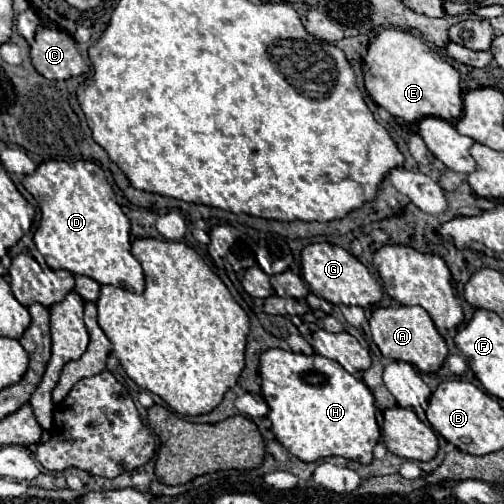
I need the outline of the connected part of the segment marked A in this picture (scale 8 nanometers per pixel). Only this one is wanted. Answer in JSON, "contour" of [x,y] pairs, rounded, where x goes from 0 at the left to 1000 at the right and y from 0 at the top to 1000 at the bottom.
{"contour":[[[754,609],[738,621],[732,645],[740,677],[762,708],[806,716],[841,740],[865,740],[881,724],[889,704],[885,681],[837,609]]]}

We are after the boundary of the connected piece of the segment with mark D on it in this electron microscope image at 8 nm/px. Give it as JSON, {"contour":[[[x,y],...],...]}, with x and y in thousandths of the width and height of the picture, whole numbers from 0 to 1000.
{"contour":[[[87,319],[63,347],[44,355],[44,367],[79,407],[79,446],[65,464],[69,494],[60,504],[79,524],[89,522],[99,534],[131,534],[147,546],[175,546],[198,565],[242,569],[262,581],[286,577],[286,542],[278,522],[258,502],[258,438],[230,399],[226,375],[214,367],[210,347],[198,327],[183,319]]]}

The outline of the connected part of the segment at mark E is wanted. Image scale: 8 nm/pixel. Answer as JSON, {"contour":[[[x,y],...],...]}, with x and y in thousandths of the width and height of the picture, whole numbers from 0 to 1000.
{"contour":[[[762,58],[750,65],[722,113],[718,145],[722,173],[734,192],[774,228],[810,244],[853,228],[885,240],[905,240],[917,228],[913,145],[817,65],[794,58]]]}

